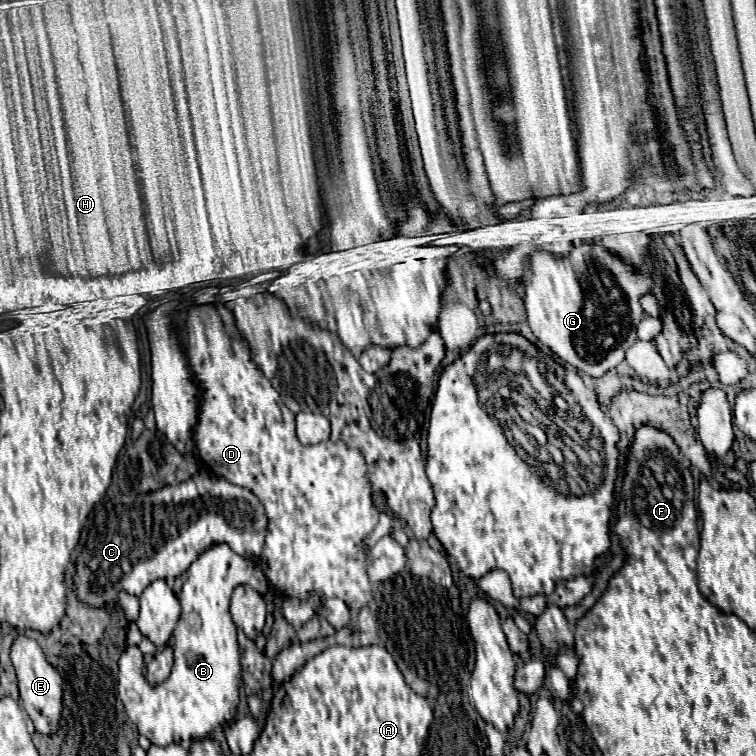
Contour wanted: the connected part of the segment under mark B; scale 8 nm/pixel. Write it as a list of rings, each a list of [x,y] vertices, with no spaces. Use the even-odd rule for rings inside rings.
[[[216,544],[210,550],[206,550],[186,572],[186,582],[180,592],[180,604],[182,604],[182,616],[178,620],[178,626],[174,630],[174,666],[172,674],[152,688],[144,680],[143,654],[137,646],[128,646],[124,654],[118,660],[120,674],[118,674],[118,694],[124,704],[124,710],[128,718],[136,724],[138,732],[146,736],[156,746],[168,746],[172,742],[188,744],[190,740],[202,740],[206,734],[212,734],[214,730],[220,730],[224,724],[236,720],[238,704],[240,704],[240,688],[242,688],[242,666],[240,666],[240,650],[236,640],[236,626],[230,618],[228,604],[230,594],[238,584],[250,584],[256,592],[264,594],[268,592],[268,580],[262,574],[260,566],[252,560],[246,560],[238,554],[234,554],[226,544]]]

